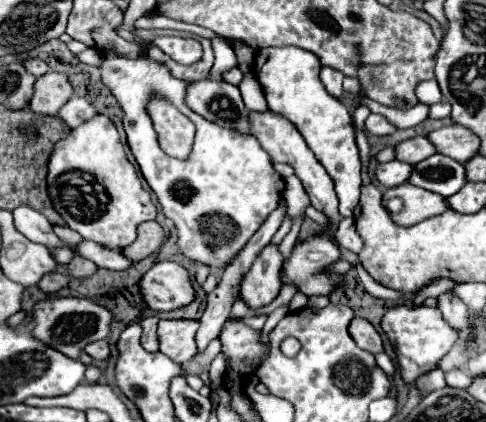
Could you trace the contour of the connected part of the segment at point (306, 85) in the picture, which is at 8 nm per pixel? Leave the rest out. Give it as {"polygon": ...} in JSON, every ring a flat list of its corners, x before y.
{"polygon":[[262,48,254,58,254,74,264,90,268,108,290,120,302,134,308,148,314,152,318,162,326,168,334,180,334,190,340,202,342,216,354,216,354,208,360,198,360,156,356,146,356,130,352,126,350,112,346,104,328,94,320,82,320,60,300,48]]}

